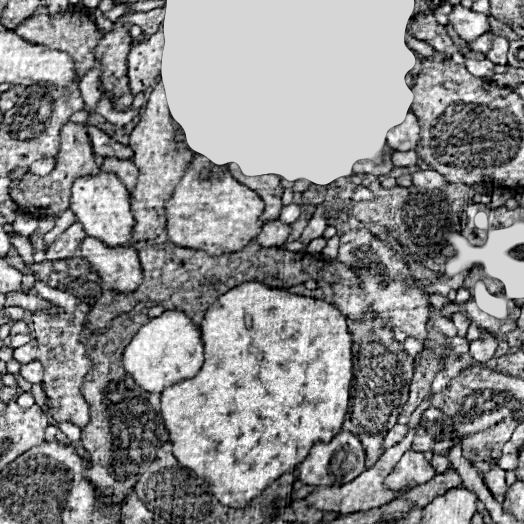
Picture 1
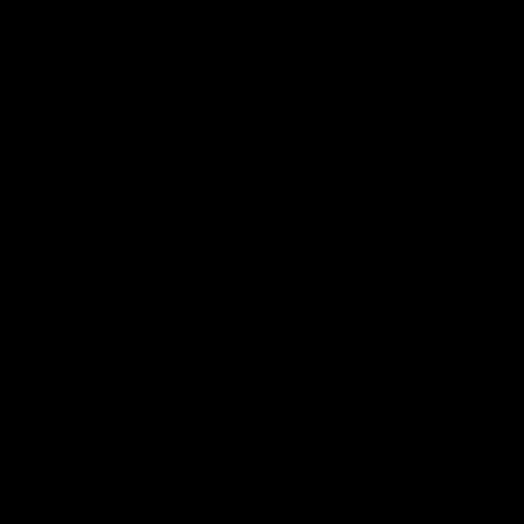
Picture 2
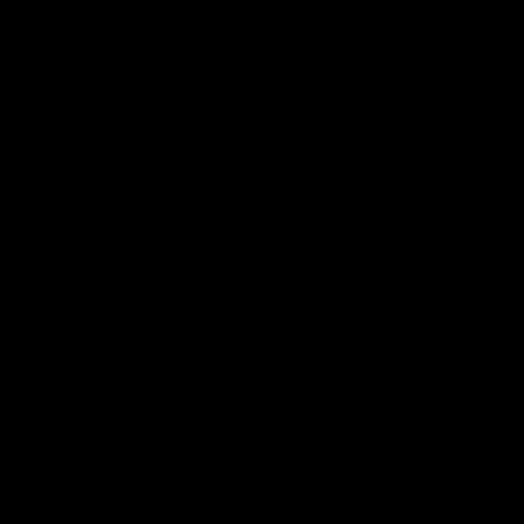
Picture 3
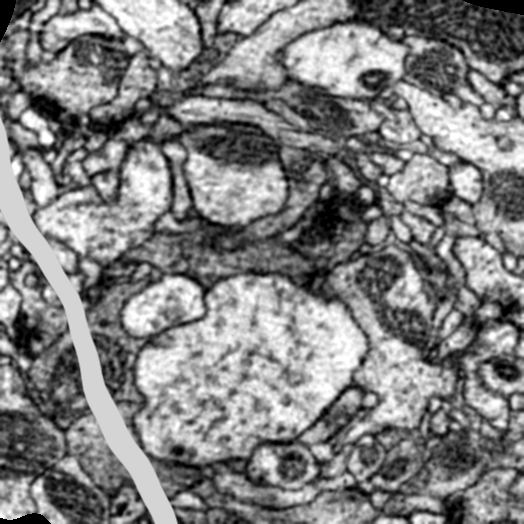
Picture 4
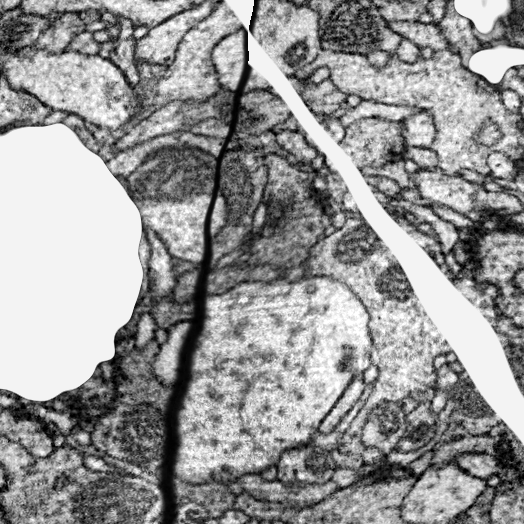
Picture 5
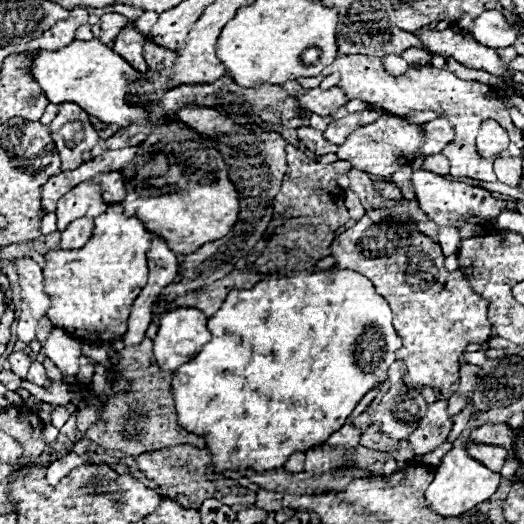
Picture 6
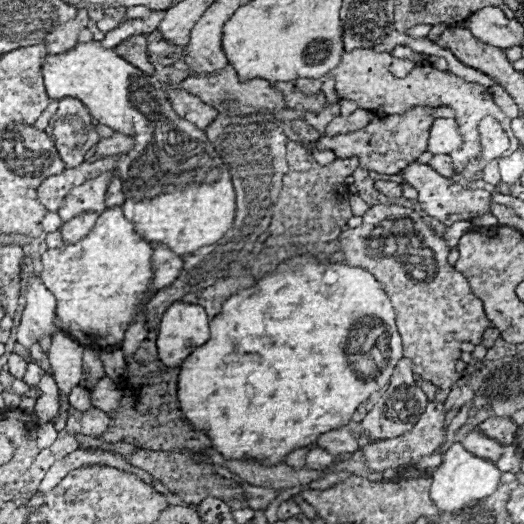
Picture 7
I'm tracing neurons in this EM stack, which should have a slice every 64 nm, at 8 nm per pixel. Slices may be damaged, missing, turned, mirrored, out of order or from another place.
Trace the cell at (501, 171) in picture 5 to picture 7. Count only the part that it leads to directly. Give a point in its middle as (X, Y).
(511, 169)

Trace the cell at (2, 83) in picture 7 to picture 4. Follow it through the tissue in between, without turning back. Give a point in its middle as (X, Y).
(57, 33)

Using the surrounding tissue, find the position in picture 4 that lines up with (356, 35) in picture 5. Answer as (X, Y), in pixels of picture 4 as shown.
(445, 80)

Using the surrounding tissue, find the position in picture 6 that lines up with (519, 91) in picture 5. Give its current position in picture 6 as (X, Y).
(522, 98)

